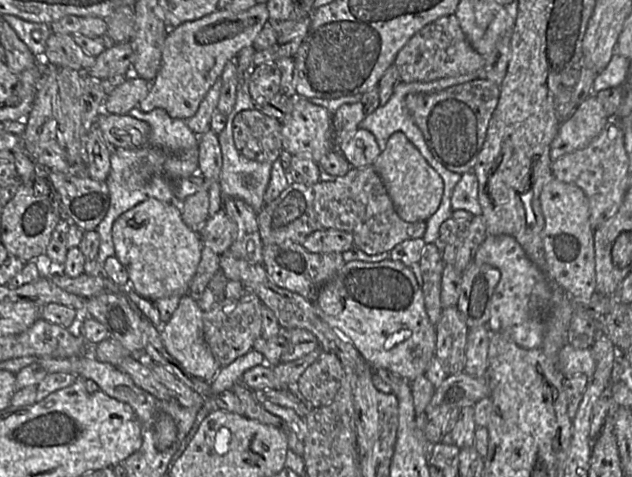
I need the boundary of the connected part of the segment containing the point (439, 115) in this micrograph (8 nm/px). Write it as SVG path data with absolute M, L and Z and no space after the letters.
M479 78L437 92L411 94L406 98L409 115L421 130L430 153L449 171L461 175L472 171L498 105L500 90L499 85Z

